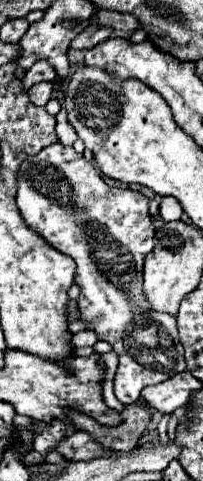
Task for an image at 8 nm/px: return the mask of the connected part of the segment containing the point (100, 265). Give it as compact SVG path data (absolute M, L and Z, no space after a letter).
M54 143L22 163L18 173L16 205L30 229L38 231L54 249L70 255L76 261L74 283L80 287L80 297L76 299L80 321L84 321L86 329L94 331L98 339L108 341L120 357L114 377L114 393L120 403L132 405L138 401L144 387L158 385L176 373L186 371L184 347L176 331L176 317L170 313L152 311L142 291L144 259L154 249L152 217L148 213L148 199L142 193L106 185L100 171L86 161L82 153L76 153L72 147L64 147L62 143Z

